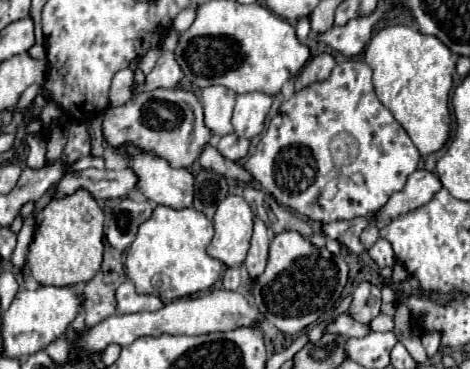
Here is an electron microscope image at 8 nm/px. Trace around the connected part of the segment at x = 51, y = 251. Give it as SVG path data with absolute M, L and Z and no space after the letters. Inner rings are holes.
M81 188L65 198L53 198L43 208L37 220L39 224L27 254L27 266L31 270L31 276L43 286L71 286L79 282L89 282L99 272L101 256L103 256L103 210L97 206L93 196ZM85 214L91 214L89 222L85 220Z

